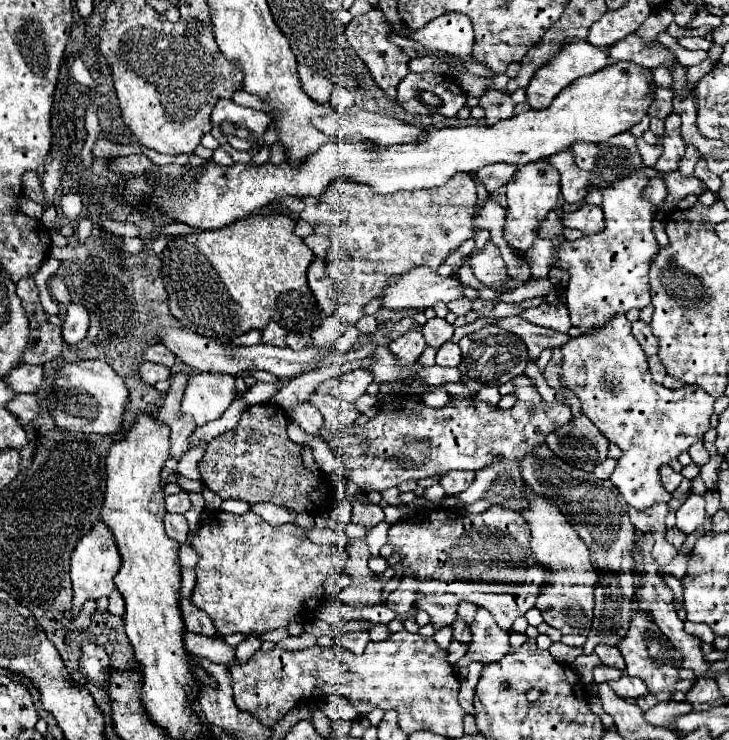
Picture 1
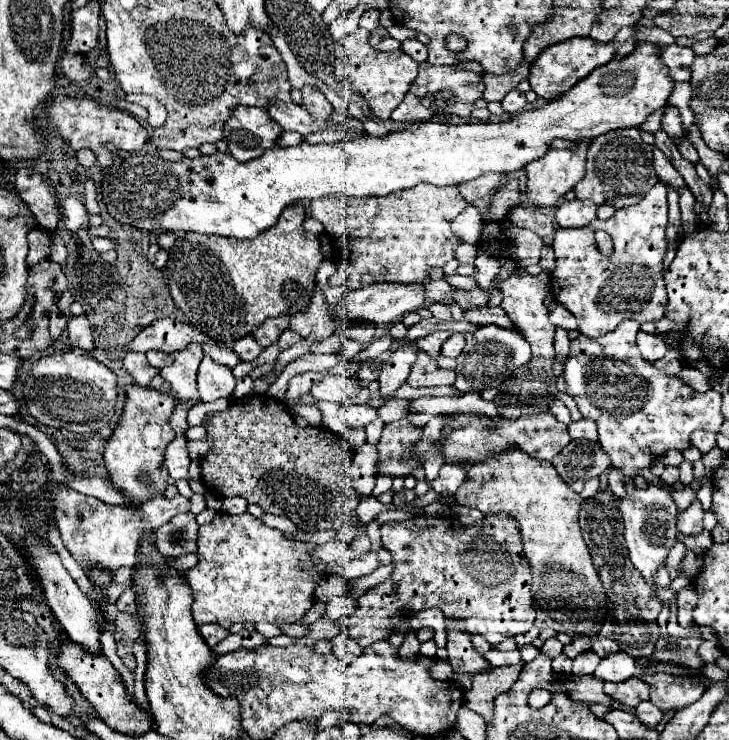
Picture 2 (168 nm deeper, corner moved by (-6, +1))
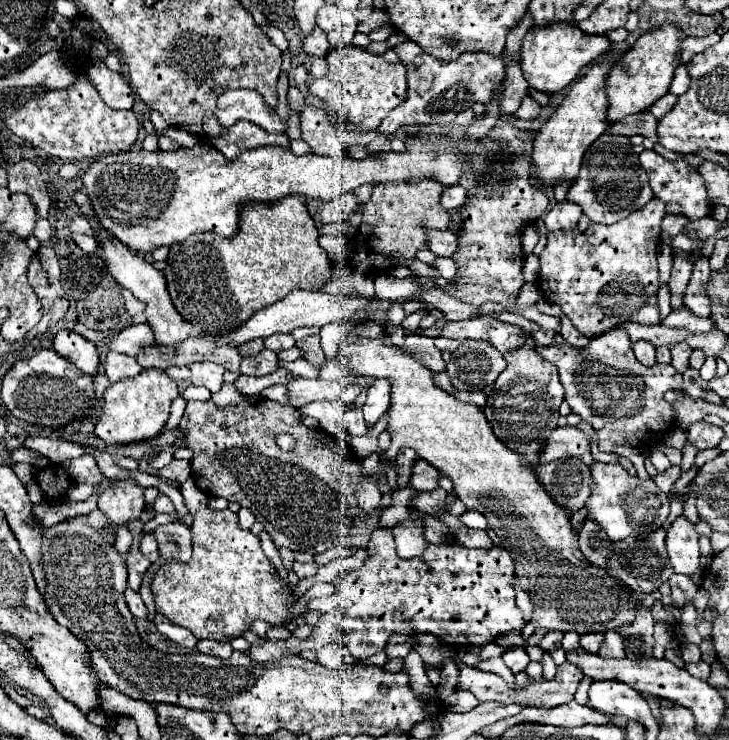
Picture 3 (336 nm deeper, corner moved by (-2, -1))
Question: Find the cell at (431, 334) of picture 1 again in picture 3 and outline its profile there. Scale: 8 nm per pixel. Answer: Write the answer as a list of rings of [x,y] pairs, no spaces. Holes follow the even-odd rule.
[[[406,335],[406,347],[414,359],[418,359],[430,371],[444,371],[446,363],[442,361],[440,349],[434,345],[432,337],[426,335]]]

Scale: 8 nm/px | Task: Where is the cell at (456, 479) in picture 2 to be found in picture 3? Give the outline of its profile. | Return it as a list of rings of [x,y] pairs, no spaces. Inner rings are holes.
[[[416,459],[414,469],[412,469],[412,479],[410,479],[410,485],[414,489],[432,491],[438,487],[438,479],[440,479],[440,471],[436,471],[436,467],[432,467],[424,459]]]

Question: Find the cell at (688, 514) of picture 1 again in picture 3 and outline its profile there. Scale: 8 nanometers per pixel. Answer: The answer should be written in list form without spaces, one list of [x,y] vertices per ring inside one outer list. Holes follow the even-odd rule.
[[[680,515],[668,529],[666,535],[668,559],[674,573],[692,575],[700,569],[700,549],[698,549],[698,533],[694,525]]]

